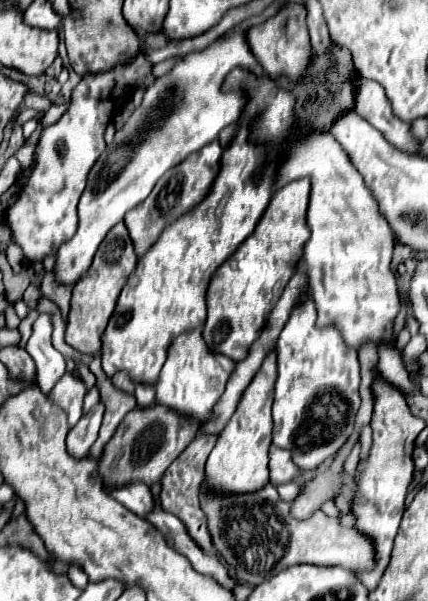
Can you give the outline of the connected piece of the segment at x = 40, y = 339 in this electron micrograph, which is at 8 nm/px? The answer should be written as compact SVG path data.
M41 313L37 317L37 321L33 323L33 335L25 347L37 365L37 385L43 393L49 393L65 373L65 357L51 345L51 317L51 313Z

